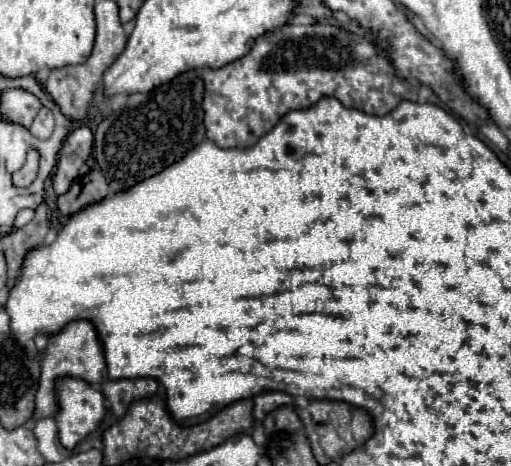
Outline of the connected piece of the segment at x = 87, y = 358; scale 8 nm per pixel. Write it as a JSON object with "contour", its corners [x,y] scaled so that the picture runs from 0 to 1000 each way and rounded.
{"contour":[[[145,687],[133,691],[121,708],[94,725],[94,742],[82,760],[82,811],[70,845],[70,884],[67,893],[106,893],[110,888],[110,854],[106,854],[106,815],[110,807],[145,807],[176,820],[180,828],[196,824],[204,811],[204,751],[192,730],[188,700],[176,687]]]}

